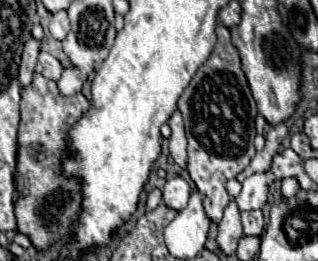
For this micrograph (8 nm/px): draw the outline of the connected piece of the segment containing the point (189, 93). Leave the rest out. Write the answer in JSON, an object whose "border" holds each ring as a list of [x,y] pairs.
{"border":[[[219,24],[215,34],[217,44],[209,60],[197,70],[191,84],[183,90],[179,98],[179,110],[183,114],[185,132],[189,140],[187,172],[203,196],[203,208],[207,218],[217,224],[223,216],[227,202],[231,200],[231,196],[225,190],[225,182],[243,172],[255,156],[253,138],[257,106],[251,96],[247,78],[241,70],[239,52],[231,44],[229,30],[223,24]]]}

